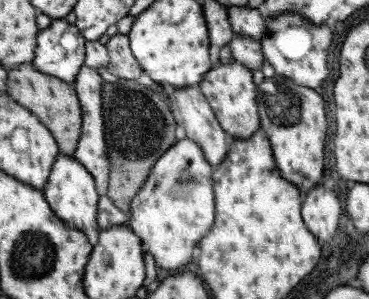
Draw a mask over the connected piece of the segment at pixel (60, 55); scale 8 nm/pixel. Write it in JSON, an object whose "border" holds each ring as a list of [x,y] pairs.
{"border":[[[59,18],[52,20],[45,29],[38,30],[35,40],[32,67],[41,73],[52,75],[71,84],[78,69],[84,64],[84,43],[86,40],[81,37],[79,30],[74,24],[69,24]]]}

